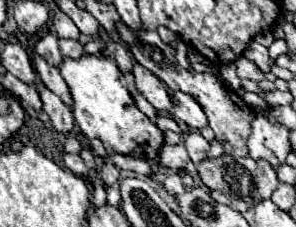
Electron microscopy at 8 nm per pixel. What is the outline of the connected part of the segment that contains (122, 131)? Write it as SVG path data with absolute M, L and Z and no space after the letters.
M85 54L79 60L73 58L63 58L59 72L63 76L63 80L67 82L71 96L73 96L73 116L75 122L79 124L81 132L87 138L99 138L105 146L107 152L119 152L119 154L127 154L127 156L139 156L143 154L145 158L155 158L159 148L163 146L163 132L135 106L129 90L127 90L127 80L121 74L121 70L117 68L117 62L113 56L103 56L103 54Z

